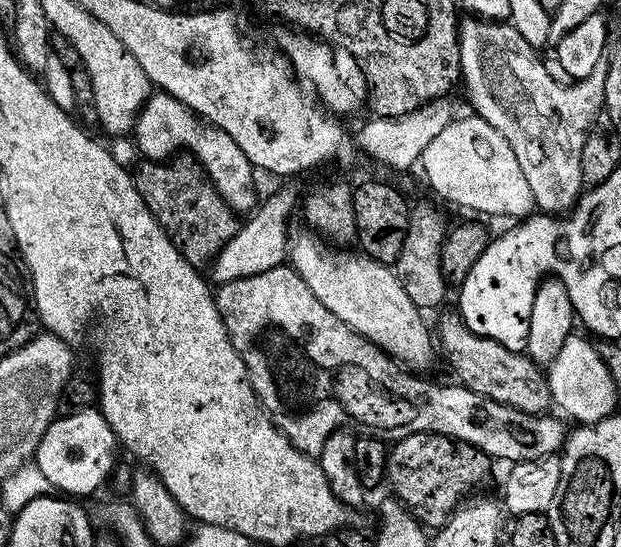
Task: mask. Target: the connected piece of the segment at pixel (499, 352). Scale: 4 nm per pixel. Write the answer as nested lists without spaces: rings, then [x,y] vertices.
[[[457,313],[441,316],[433,331],[439,334],[439,347],[448,365],[455,370],[454,378],[462,386],[473,389],[473,393],[481,393],[493,401],[501,401],[501,405],[513,405],[515,409],[534,415],[544,414],[552,406],[546,374],[530,355],[473,333]]]

